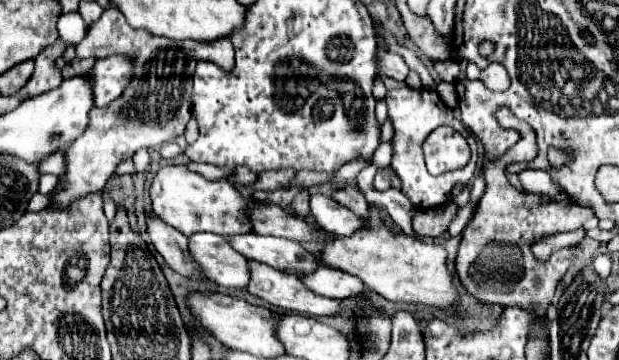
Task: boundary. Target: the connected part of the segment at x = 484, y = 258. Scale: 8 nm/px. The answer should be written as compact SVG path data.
M532 129L521 135L520 140L498 162L484 162L486 192L478 202L470 224L462 232L456 254L456 270L460 284L468 294L482 304L518 306L534 312L542 324L548 324L548 308L558 282L576 258L576 246L554 250L546 262L536 260L532 246L544 236L556 232L576 230L588 220L588 210L570 202L540 202L538 196L524 196L504 176L504 168L521 159L531 161L538 153L536 135Z

